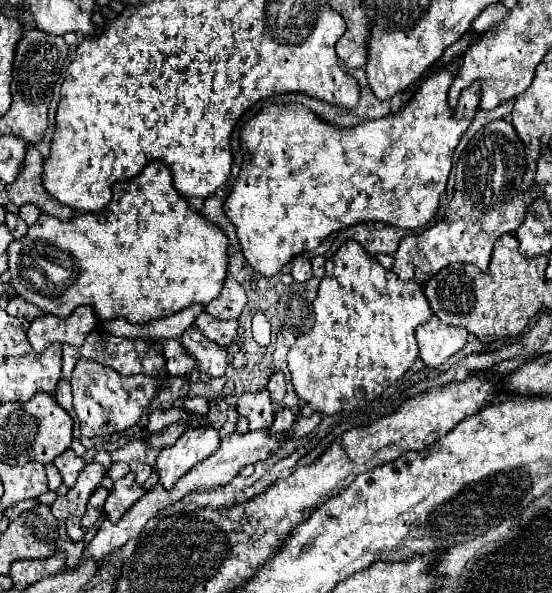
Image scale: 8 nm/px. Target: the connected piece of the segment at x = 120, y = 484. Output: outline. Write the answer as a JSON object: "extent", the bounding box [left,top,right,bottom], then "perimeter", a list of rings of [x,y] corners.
{"extent":[104,472,146,524],"perimeter":[[[132,472],[122,476],[120,480],[116,480],[108,498],[106,498],[106,504],[104,504],[106,518],[116,524],[144,496],[144,492],[146,490],[136,484]]]}

